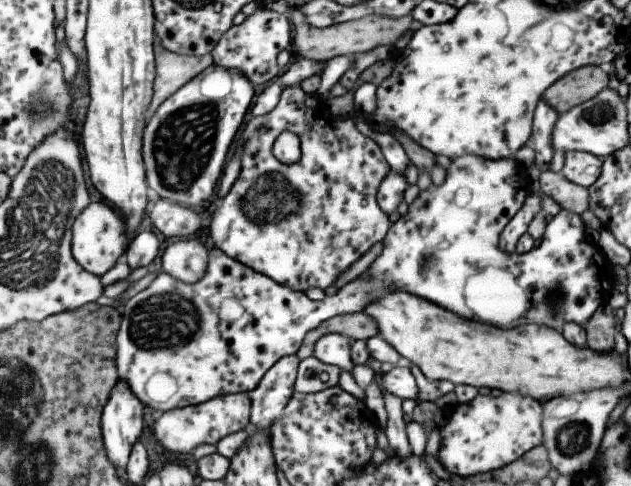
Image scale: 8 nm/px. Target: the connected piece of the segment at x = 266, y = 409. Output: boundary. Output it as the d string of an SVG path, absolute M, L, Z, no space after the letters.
M296 354L280 358L265 373L258 387L249 392L252 402L249 432L269 430L283 414L295 391L300 361Z

